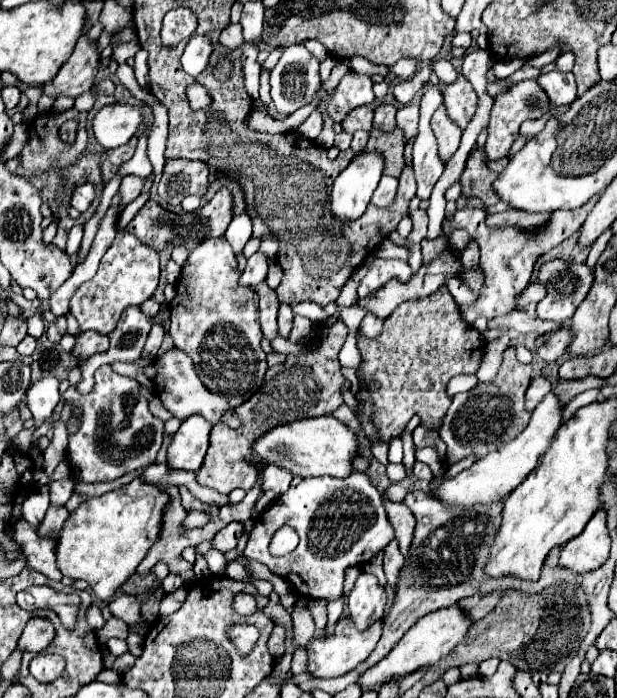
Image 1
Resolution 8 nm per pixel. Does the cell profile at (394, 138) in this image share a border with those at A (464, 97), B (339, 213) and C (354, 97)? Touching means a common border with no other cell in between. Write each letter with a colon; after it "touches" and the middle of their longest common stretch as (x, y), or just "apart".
A: apart
B: touches (381, 156)
C: apart

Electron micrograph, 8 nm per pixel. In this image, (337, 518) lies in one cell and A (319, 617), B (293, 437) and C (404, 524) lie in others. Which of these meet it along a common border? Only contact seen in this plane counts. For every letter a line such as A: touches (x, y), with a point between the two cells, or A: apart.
A: touches (318, 599)
B: touches (329, 476)
C: touches (387, 515)

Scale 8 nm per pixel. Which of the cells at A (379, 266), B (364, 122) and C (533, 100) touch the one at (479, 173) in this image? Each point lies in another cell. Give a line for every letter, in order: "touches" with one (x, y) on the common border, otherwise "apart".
A: apart
B: apart
C: touches (485, 152)

